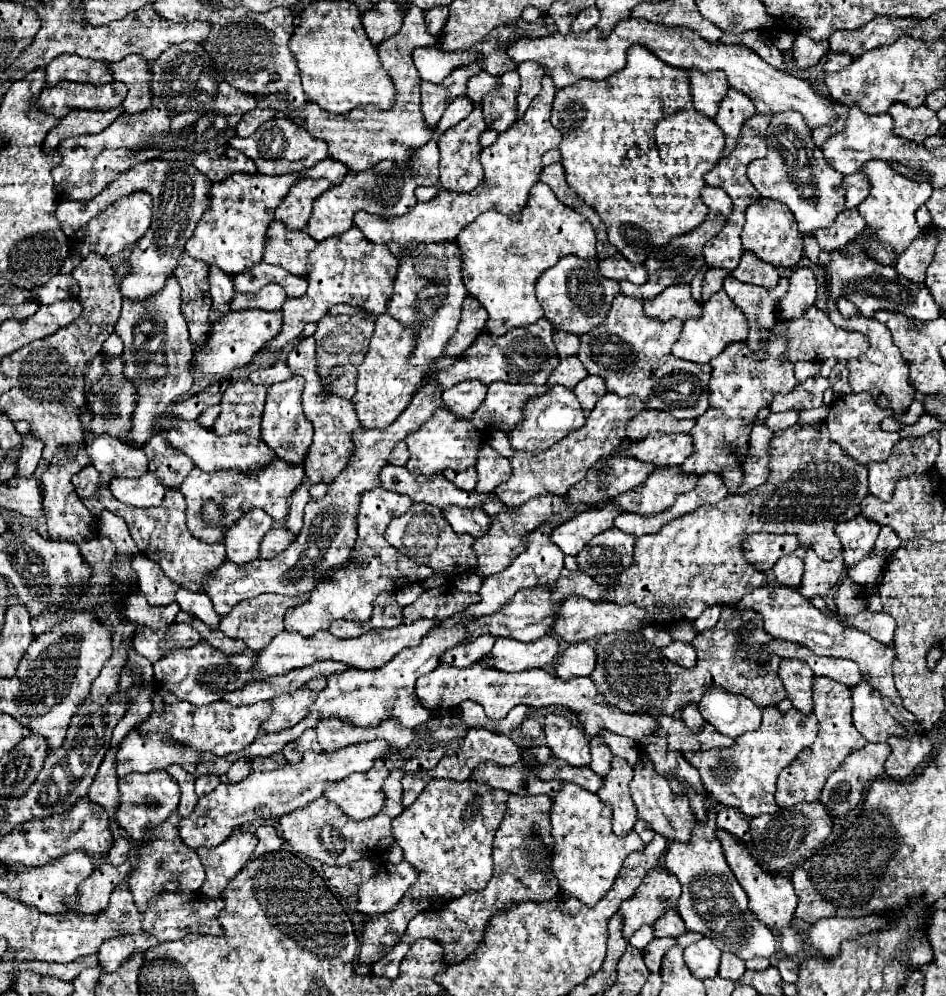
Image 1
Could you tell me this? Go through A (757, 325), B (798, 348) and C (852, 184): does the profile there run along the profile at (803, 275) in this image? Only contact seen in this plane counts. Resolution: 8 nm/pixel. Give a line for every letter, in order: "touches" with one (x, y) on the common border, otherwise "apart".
A: touches (782, 298)
B: touches (796, 318)
C: apart

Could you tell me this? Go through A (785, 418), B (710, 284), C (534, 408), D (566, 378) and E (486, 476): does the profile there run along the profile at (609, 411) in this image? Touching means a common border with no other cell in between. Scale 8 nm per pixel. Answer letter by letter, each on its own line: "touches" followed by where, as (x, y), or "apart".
A: apart
B: apart
C: touches (555, 442)
D: apart
E: touches (508, 477)

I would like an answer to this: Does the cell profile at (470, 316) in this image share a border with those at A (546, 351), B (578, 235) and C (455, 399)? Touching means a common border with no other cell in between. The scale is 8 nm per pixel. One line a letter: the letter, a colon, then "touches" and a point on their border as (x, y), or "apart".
A: touches (472, 341)
B: touches (483, 307)
C: apart

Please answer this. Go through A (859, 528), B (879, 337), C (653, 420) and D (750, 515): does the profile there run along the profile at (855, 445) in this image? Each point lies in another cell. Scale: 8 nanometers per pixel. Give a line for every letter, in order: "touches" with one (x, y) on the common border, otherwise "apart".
A: apart
B: touches (866, 392)
C: apart
D: touches (840, 447)

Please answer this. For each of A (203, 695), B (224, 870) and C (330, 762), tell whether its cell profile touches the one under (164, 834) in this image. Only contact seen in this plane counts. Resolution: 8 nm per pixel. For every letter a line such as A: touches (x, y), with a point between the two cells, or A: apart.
A: apart
B: touches (203, 869)
C: touches (182, 839)

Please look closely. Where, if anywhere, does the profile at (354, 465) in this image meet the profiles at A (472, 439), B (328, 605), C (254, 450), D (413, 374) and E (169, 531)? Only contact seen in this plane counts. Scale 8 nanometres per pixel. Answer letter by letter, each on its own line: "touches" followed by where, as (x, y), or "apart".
A: touches (423, 422)
B: touches (355, 519)
C: apart
D: touches (404, 409)
E: touches (211, 574)

